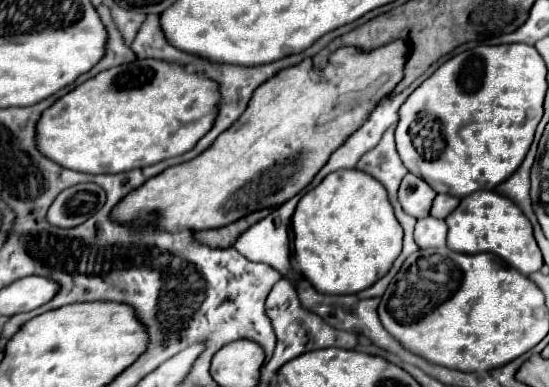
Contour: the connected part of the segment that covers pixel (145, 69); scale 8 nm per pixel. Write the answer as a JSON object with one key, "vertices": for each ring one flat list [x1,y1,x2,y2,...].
{"vertices":[[137,59,133,63,105,69,67,95,59,97,39,117,35,127,35,145,53,163,79,173,107,175,141,169,189,151,213,125,217,103,217,83,209,81,207,77,173,63,157,59]]}

